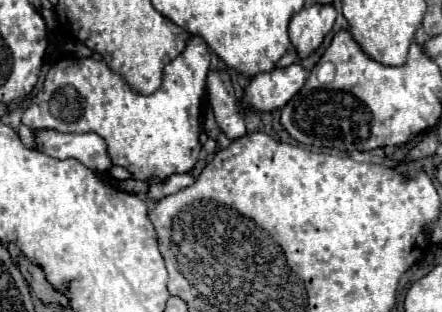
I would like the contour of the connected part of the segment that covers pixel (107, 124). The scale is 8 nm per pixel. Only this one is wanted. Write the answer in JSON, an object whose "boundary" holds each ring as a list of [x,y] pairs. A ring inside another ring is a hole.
{"boundary":[[[193,36],[187,48],[163,68],[163,82],[157,92],[141,94],[129,88],[125,78],[113,72],[103,60],[83,58],[75,64],[59,70],[53,66],[47,72],[43,88],[31,98],[27,110],[23,112],[23,124],[31,130],[35,128],[55,128],[59,132],[97,132],[105,138],[109,146],[109,156],[113,164],[129,168],[133,178],[149,180],[153,176],[165,180],[171,174],[191,172],[199,158],[199,116],[205,98],[205,78],[209,72],[209,48],[203,38]]]}

